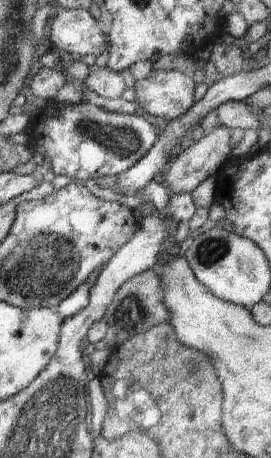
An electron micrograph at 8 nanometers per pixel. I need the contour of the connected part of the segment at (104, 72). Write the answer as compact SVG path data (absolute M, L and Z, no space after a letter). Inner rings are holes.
M98 63L91 67L90 75L84 83L91 91L96 91L108 100L123 97L128 88L127 83L125 83L125 74L115 71L106 63L103 65Z

